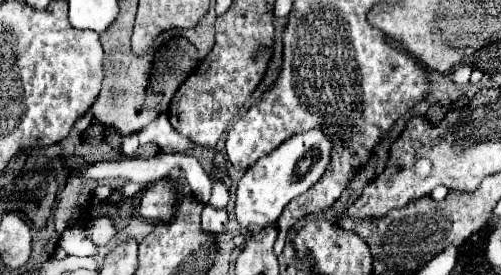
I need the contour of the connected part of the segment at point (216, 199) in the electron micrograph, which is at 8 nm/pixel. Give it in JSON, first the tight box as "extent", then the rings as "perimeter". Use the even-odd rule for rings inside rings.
{"extent":[209,181,227,209],"perimeter":[[[219,181],[213,183],[213,195],[211,195],[209,205],[213,209],[225,209],[225,205],[227,205],[227,187],[223,183],[219,183]]]}

